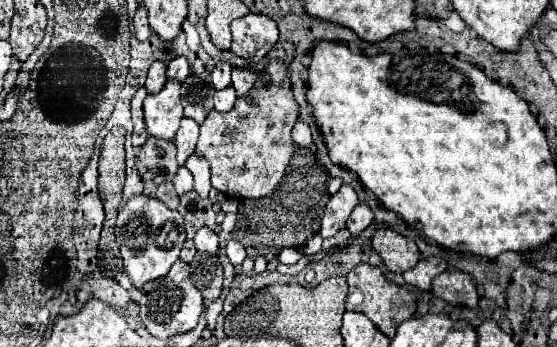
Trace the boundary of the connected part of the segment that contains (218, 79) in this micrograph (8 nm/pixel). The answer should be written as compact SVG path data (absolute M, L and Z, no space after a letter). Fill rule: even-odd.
M225 61L225 63L217 63L215 69L211 71L211 77L213 77L213 87L215 89L225 89L231 85L231 65Z

